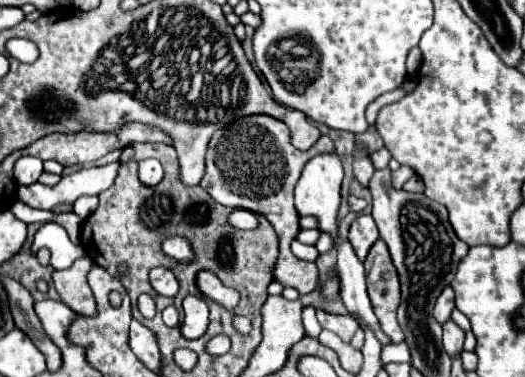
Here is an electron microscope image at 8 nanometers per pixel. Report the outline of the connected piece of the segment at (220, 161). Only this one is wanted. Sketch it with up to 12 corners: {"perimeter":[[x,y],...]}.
{"perimeter":[[268,115],[214,133],[200,183],[214,201],[276,227],[274,279],[300,295],[320,281],[290,243],[294,187],[310,151]]}

